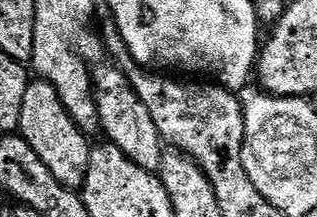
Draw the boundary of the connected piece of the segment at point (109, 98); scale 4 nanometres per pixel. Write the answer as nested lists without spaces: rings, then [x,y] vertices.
[[[115,64],[100,66],[91,71],[94,83],[96,107],[100,117],[100,130],[105,134],[107,141],[116,146],[143,170],[159,171],[166,153],[166,143],[160,137],[158,124],[154,124],[154,116],[146,109],[146,104],[138,100],[138,96],[132,91],[128,83],[128,77],[124,71]]]

